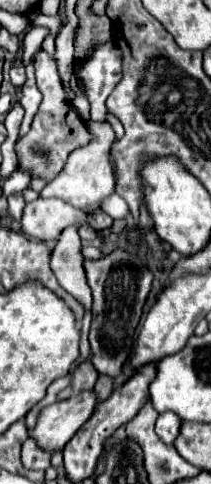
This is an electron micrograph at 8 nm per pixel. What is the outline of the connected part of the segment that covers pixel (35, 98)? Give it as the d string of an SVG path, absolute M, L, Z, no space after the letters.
M26 65L26 83L22 87L22 97L20 97L20 105L24 109L24 119L22 119L22 125L20 125L20 137L28 133L30 129L30 123L38 111L38 105L40 105L40 91L36 87L36 81L34 81L34 67L32 65Z

